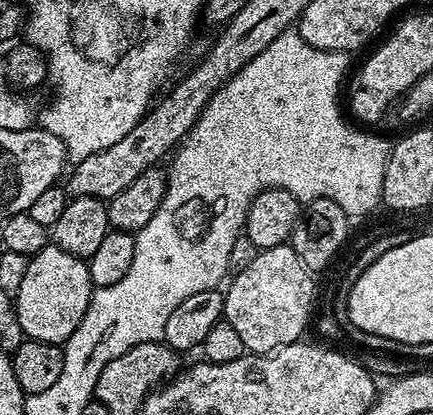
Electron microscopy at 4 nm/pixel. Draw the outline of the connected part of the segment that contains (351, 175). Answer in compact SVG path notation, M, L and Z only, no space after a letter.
M287 31L281 33L276 39L272 39L272 43L268 43L268 47L264 47L264 51L260 51L236 75L232 75L230 81L215 91L202 114L196 119L196 123L187 131L186 138L173 150L174 162L171 163L170 169L168 168L166 173L166 194L160 207L156 207L152 219L148 219L146 226L138 230L135 236L136 255L132 255L132 267L128 267L128 275L124 275L124 279L120 279L120 283L112 283L112 287L104 287L103 289L95 288L94 292L90 294L90 306L84 319L80 319L80 327L76 327L76 331L72 331L70 338L64 342L62 350L64 357L94 357L94 369L103 372L104 367L108 363L112 363L112 359L124 355L132 347L149 341L161 342L164 335L164 323L168 323L168 315L172 315L172 311L176 311L176 307L180 307L180 303L184 303L184 299L188 299L188 295L196 295L199 291L218 289L221 286L221 281L227 280L228 274L231 272L232 246L235 245L238 237L243 236L250 204L256 199L256 195L260 195L265 189L283 189L297 197L302 203L309 203L321 197L332 199L332 203L340 203L340 207L344 207L346 216L351 219L366 217L374 208L379 208L382 205L384 171L388 167L392 145L389 140L386 142L384 138L377 137L374 133L365 133L364 130L357 129L357 127L362 127L357 124L354 124L355 126L349 125L342 118L342 109L338 106L338 88L341 87L342 76L346 73L346 61L348 61L347 54L317 49L304 43L304 39L296 31Z

